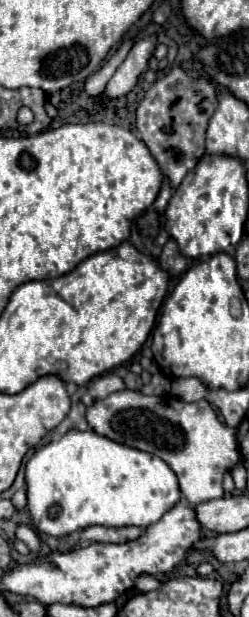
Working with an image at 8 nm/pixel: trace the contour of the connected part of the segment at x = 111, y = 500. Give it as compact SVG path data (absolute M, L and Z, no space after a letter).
M74 428L68 430L60 440L50 442L34 452L34 456L26 464L26 490L28 510L34 526L50 536L66 536L94 524L146 528L158 522L172 506L176 506L176 502L182 500L176 474L162 458L112 442L110 438L104 438L94 430L80 432Z

